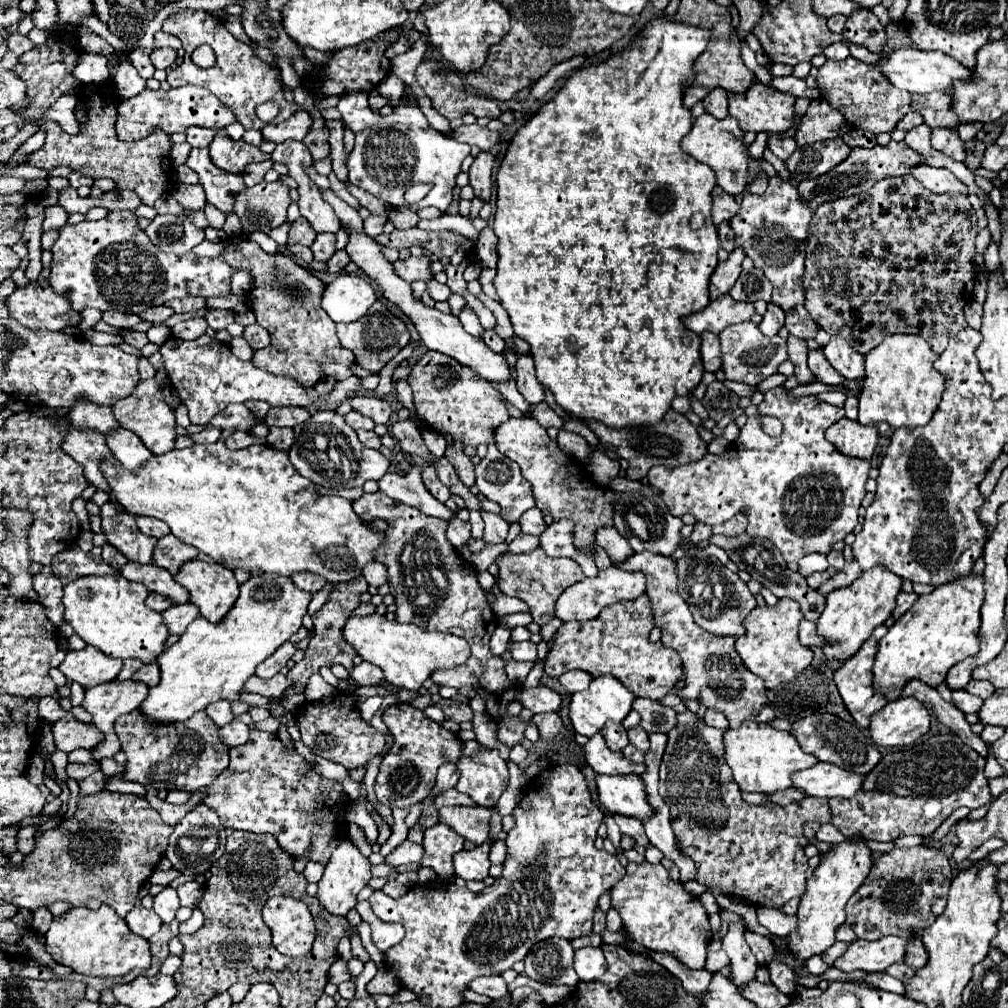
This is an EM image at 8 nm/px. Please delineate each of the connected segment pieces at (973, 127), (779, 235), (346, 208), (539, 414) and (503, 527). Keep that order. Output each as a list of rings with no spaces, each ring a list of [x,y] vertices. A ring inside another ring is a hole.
[[[962,123],[958,127],[958,135],[962,141],[970,141],[976,137],[976,133],[982,129],[982,123]]]
[[[770,177],[764,195],[744,193],[740,211],[730,221],[730,227],[734,231],[734,245],[742,247],[746,257],[754,261],[754,267],[762,269],[766,279],[772,281],[774,285],[772,303],[782,307],[782,311],[786,313],[784,327],[790,331],[790,335],[804,341],[814,339],[818,331],[818,325],[804,307],[804,287],[802,287],[806,241],[810,237],[808,225],[812,217],[814,211],[810,211],[806,201],[800,199],[800,193],[796,191],[794,183],[784,181],[780,177]]]
[[[320,189],[320,193],[322,193],[322,199],[332,205],[334,213],[338,215],[338,219],[340,219],[342,223],[346,223],[346,225],[350,225],[350,227],[354,227],[354,229],[358,229],[358,231],[362,229],[362,219],[360,219],[360,215],[358,215],[356,209],[352,209],[348,203],[344,203],[342,199],[338,199],[338,197],[332,193],[332,189]]]
[[[542,401],[542,403],[538,403],[538,405],[534,405],[530,411],[528,411],[528,417],[534,417],[542,427],[558,427],[558,429],[562,429],[562,417],[558,417],[550,407],[548,407],[548,403],[546,401]]]
[[[484,511],[482,519],[484,519],[484,535],[482,535],[482,539],[486,543],[502,543],[502,541],[506,541],[508,523],[500,515]]]

